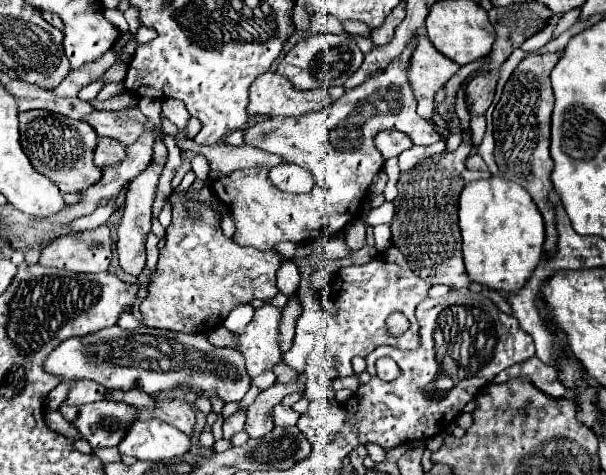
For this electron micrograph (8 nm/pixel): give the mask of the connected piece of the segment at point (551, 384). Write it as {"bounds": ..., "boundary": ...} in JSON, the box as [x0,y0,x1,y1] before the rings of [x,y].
{"bounds":[494,356,569,398],"boundary":[[[536,356],[522,364],[510,366],[510,370],[502,370],[502,374],[494,378],[494,382],[506,382],[516,376],[528,376],[534,382],[534,386],[538,386],[542,392],[548,392],[553,398],[569,397],[569,390],[559,381],[557,370],[544,362],[538,362]]]}

